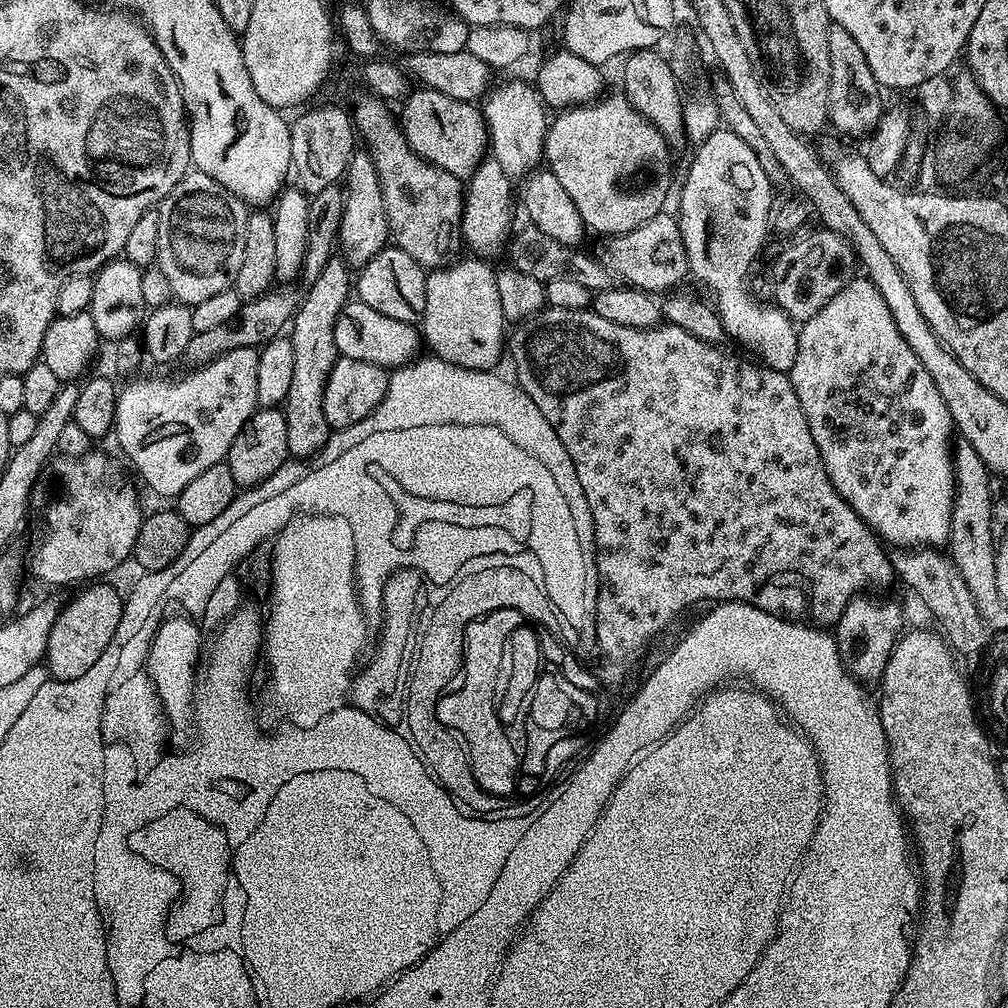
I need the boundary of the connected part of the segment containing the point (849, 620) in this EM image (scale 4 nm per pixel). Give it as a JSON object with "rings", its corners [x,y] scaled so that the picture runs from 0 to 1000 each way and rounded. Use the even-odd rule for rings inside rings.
{"rings":[[[854,589],[835,605],[831,617],[827,620],[829,639],[833,642],[833,652],[837,661],[854,677],[872,676],[879,665],[879,657],[890,635],[895,630],[897,607],[889,595],[868,595],[868,590]]]}

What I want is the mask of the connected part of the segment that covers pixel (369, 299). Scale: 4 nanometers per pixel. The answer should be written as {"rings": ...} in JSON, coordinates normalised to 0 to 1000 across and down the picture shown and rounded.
{"rings":[[[386,244],[360,262],[351,274],[351,290],[356,298],[395,319],[416,322],[423,308],[423,270],[403,248]]]}

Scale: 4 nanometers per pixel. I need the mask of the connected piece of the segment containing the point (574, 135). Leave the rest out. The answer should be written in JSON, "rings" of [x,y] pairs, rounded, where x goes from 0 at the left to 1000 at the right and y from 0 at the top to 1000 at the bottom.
{"rings":[[[596,94],[581,102],[559,108],[547,116],[544,132],[540,138],[540,159],[543,166],[558,181],[562,192],[565,192],[565,200],[573,208],[580,223],[591,232],[611,234],[614,230],[624,230],[637,220],[649,216],[658,208],[658,197],[665,186],[663,166],[667,157],[663,153],[665,144],[645,120],[629,107],[623,96]]]}

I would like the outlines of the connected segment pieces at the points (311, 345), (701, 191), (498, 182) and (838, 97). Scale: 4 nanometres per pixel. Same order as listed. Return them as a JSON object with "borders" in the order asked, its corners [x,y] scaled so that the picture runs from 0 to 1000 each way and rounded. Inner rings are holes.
{"borders":[[[[329,253],[320,265],[319,272],[307,281],[304,287],[306,291],[302,296],[300,294],[288,318],[288,336],[292,343],[292,372],[288,378],[288,391],[280,402],[287,439],[286,451],[290,454],[313,452],[327,432],[323,411],[319,407],[319,395],[327,367],[335,356],[331,341],[331,319],[347,297],[347,264],[340,254]]],[[[717,125],[689,144],[688,150],[679,183],[673,187],[676,190],[673,217],[686,277],[698,282],[706,293],[708,309],[725,336],[727,333],[736,344],[743,345],[753,360],[785,370],[792,347],[791,322],[770,302],[751,298],[740,288],[746,257],[764,234],[768,184],[760,169],[752,165],[748,149]]],[[[481,157],[472,164],[468,174],[463,176],[460,188],[460,215],[456,217],[456,229],[458,231],[459,241],[465,246],[465,251],[471,252],[476,256],[488,256],[484,254],[501,253],[504,245],[504,239],[510,229],[508,222],[508,202],[510,206],[510,183],[509,180],[500,172],[498,165],[487,157]]],[[[824,25],[820,45],[823,53],[823,101],[822,122],[845,135],[859,135],[873,119],[876,102],[873,103],[873,86],[863,70],[863,65],[852,49],[851,42],[835,27]]]]}

